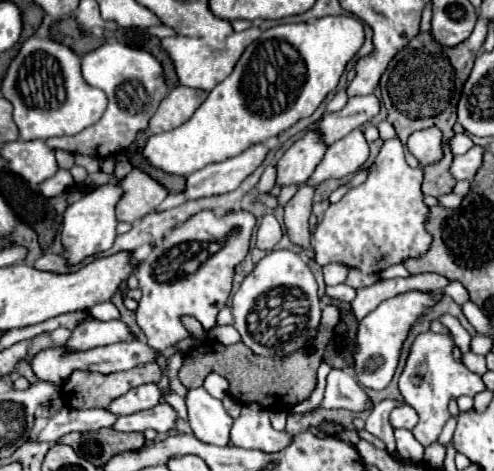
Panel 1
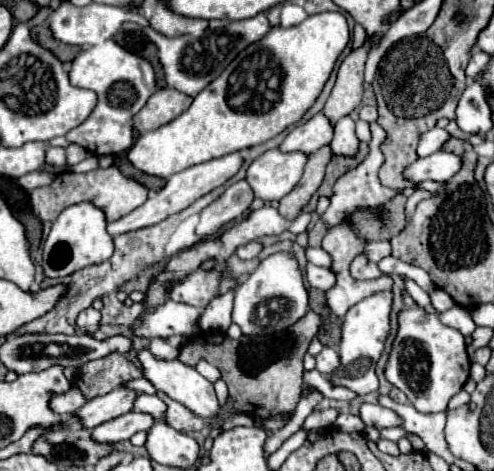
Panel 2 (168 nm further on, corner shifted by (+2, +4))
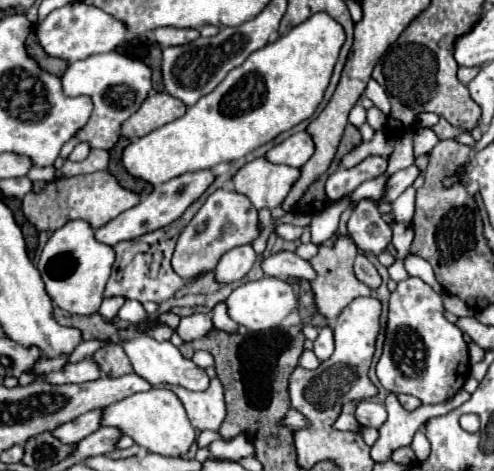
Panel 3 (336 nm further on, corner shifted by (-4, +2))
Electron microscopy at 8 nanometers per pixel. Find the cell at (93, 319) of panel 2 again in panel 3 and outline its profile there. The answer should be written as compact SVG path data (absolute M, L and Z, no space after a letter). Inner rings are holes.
M70 220L58 228L46 242L38 270L46 284L46 292L56 306L78 316L92 316L102 304L102 292L110 278L112 264L116 260L114 248L102 244L94 236L94 228L86 220Z

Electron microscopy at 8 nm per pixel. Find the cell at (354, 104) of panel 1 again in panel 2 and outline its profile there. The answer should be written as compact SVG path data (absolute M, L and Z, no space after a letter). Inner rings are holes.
M320 112L314 118L310 118L306 124L300 124L294 130L290 130L290 134L284 138L284 142L278 148L282 152L312 154L322 146L330 144L330 140L332 140L332 126L328 124L326 116Z

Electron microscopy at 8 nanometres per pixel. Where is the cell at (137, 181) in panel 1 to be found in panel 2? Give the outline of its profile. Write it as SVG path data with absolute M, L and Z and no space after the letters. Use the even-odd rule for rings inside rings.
M110 166L106 170L96 168L86 174L72 174L72 172L58 174L50 186L36 188L34 192L30 192L30 206L32 206L32 212L42 222L44 220L52 222L64 208L68 208L72 204L80 204L80 202L92 202L96 208L100 208L104 212L106 220L112 222L112 220L126 216L128 212L132 212L140 204L144 204L146 198L148 198L148 190L142 184L122 176L122 172L116 166Z

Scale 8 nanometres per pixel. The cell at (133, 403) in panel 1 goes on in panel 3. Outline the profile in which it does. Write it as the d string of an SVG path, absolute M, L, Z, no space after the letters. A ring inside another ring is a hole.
M96 408L96 410L90 410L78 418L74 418L72 422L66 422L64 426L58 426L54 430L54 434L66 442L66 444L72 444L72 442L80 442L82 438L86 438L88 434L96 432L100 426L102 426L102 416L104 416L104 408Z

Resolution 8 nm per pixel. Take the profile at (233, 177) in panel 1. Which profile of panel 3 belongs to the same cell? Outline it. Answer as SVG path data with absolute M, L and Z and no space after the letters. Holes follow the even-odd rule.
M200 170L200 172L188 172L188 174L182 174L178 178L172 178L160 186L156 186L152 190L152 194L148 198L144 198L138 206L122 212L118 218L114 218L112 222L108 222L106 226L98 228L96 230L96 240L108 244L108 246L114 246L122 240L134 240L146 232L154 232L158 228L164 228L168 224L172 224L176 218L180 218L186 208L196 202L204 192L206 188L216 180L216 176L210 172L210 170Z

